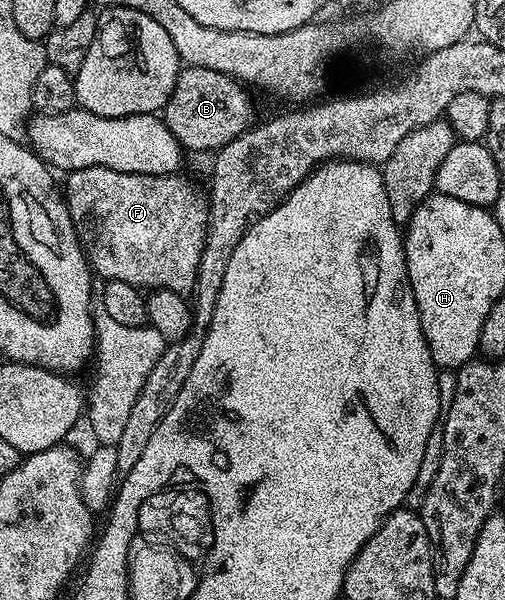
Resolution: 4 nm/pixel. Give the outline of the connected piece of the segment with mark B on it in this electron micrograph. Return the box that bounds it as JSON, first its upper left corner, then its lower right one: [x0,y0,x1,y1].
[163,65,254,153]

